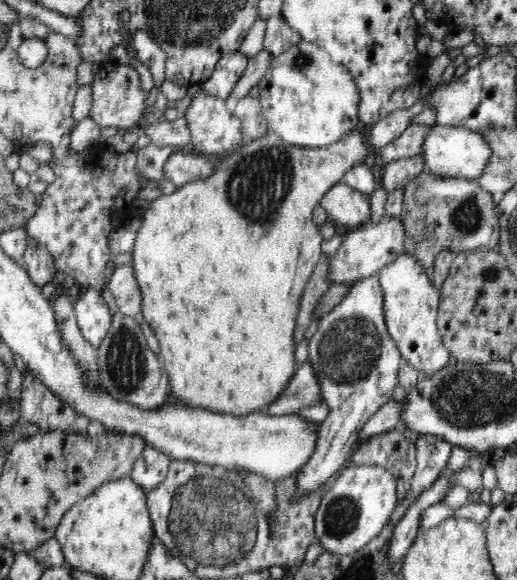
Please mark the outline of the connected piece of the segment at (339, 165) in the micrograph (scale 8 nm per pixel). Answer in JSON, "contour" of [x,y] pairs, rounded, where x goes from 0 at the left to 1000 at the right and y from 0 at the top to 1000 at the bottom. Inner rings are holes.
{"contour":[[[696,216],[685,226],[660,238],[658,245],[611,257],[576,253],[551,247],[534,229],[516,228],[507,238],[470,247],[447,264],[408,271],[414,283],[414,300],[397,310],[358,316],[338,324],[333,333],[315,333],[292,348],[279,367],[273,395],[265,403],[255,428],[259,448],[257,472],[273,498],[277,548],[304,581],[317,641],[325,647],[325,664],[335,691],[371,702],[391,702],[414,712],[474,717],[485,712],[513,710],[524,693],[532,693],[555,669],[571,647],[571,584],[567,576],[580,533],[584,507],[609,457],[625,438],[621,422],[627,417],[617,390],[603,378],[605,364],[619,352],[625,334],[658,314],[683,286],[720,279],[720,262],[714,260],[708,241],[708,219]]]}

